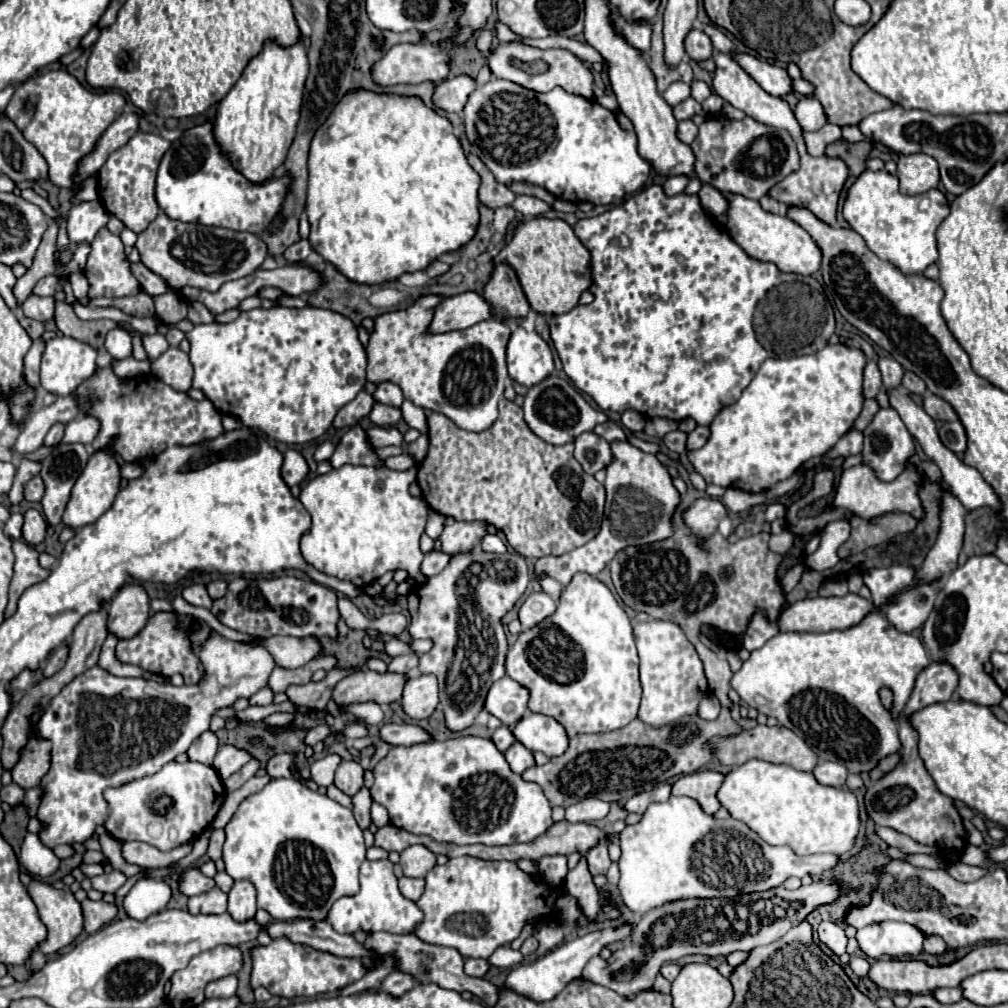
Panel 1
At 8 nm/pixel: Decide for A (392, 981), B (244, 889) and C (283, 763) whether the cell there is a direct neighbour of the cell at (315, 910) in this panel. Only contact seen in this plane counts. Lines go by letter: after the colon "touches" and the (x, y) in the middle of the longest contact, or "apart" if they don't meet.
A: apart
B: touches (254, 886)
C: touches (283, 777)

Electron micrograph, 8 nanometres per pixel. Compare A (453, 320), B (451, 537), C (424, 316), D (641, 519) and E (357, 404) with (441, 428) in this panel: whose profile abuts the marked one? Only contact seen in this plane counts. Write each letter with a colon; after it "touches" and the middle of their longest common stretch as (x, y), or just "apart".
A: apart
B: touches (475, 519)
C: touches (467, 430)
D: touches (590, 539)
E: apart

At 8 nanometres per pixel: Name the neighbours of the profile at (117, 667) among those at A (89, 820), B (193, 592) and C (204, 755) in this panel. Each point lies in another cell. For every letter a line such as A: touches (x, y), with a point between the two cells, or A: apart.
A: touches (130, 677)
B: apart
C: apart

